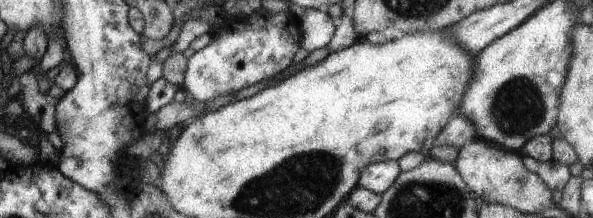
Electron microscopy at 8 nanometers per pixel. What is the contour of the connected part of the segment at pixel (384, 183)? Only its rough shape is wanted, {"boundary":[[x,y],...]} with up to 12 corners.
{"boundary":[[397,161],[360,170],[357,186],[382,195],[402,170]]}

